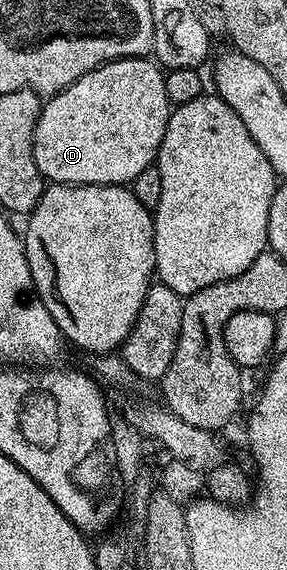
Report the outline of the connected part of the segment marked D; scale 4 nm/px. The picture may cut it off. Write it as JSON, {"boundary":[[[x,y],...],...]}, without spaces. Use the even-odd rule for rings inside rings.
{"boundary":[[[128,56],[125,60],[107,60],[44,101],[33,135],[35,162],[46,181],[54,184],[128,185],[156,161],[170,111],[165,72],[152,59]]]}

